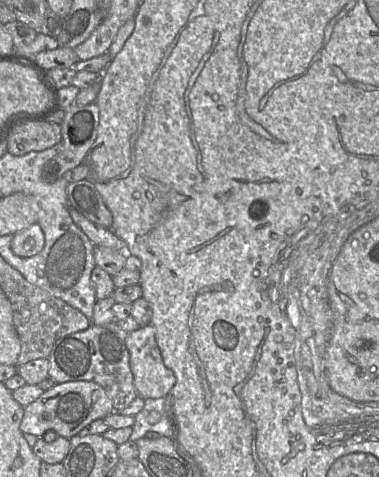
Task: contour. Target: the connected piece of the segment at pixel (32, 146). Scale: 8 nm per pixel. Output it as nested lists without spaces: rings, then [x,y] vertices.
[[[28,122],[14,127],[7,139],[7,152],[22,156],[43,151],[61,141],[61,126],[51,122]]]

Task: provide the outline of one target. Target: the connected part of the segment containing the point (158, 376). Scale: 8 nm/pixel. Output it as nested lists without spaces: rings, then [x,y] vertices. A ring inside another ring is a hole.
[[[152,324],[129,332],[126,347],[138,396],[143,399],[167,396],[176,383],[174,372],[163,361]]]

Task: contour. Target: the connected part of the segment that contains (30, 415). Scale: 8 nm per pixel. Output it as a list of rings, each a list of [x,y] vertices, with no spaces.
[[[70,381],[56,384],[51,389],[24,407],[20,424],[23,434],[42,438],[47,432],[55,432],[58,437],[71,439],[91,422],[104,419],[114,411],[111,399],[103,387],[92,381]]]

